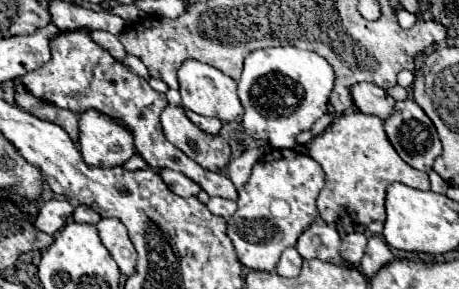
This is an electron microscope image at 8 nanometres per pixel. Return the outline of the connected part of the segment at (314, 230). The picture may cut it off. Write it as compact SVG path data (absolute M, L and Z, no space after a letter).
M311 224L297 240L297 252L303 258L321 258L325 262L341 262L341 266L351 266L341 258L339 252L341 238L333 226L327 224Z

